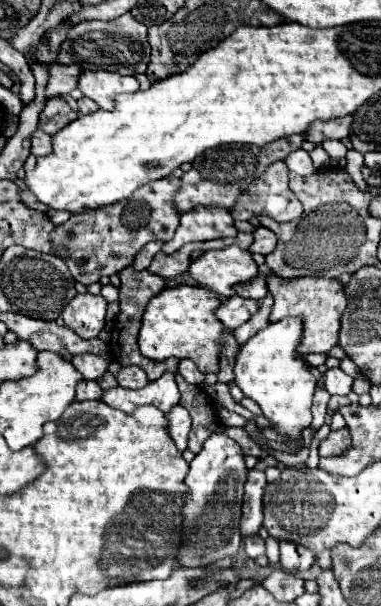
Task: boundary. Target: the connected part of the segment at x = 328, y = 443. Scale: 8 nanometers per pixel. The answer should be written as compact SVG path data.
M342 427L338 431L330 431L330 435L320 441L320 457L330 457L330 455L340 455L350 447L350 431L348 427Z

